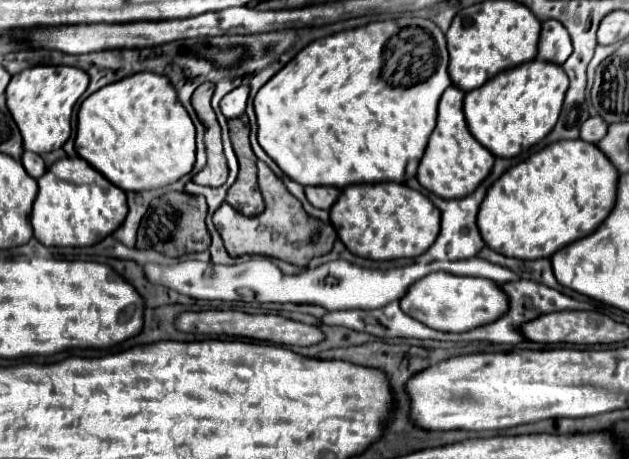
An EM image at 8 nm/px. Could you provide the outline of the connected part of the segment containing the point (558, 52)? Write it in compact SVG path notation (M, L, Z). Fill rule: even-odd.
M545 20L541 24L537 60L563 64L571 56L571 52L573 48L571 48L571 38L567 34L567 28L559 20Z

